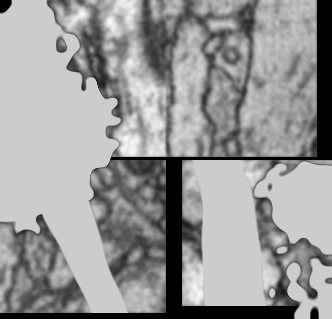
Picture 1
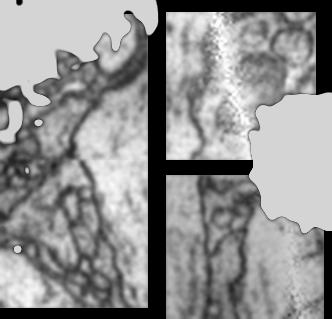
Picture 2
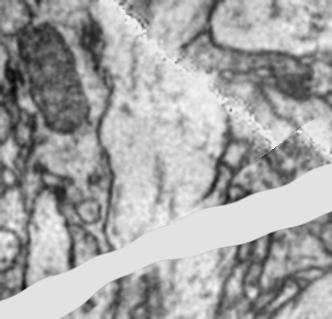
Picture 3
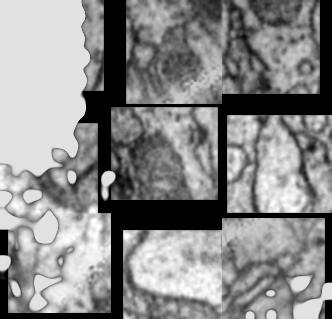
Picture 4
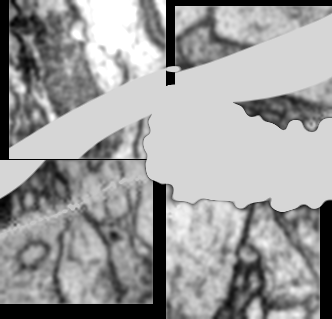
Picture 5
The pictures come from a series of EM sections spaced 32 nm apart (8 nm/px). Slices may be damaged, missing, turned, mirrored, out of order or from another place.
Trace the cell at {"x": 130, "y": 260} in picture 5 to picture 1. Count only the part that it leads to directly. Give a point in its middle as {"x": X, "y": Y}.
{"x": 222, "y": 105}

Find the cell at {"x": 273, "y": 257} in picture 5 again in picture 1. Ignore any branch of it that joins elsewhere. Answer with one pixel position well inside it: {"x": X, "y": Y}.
{"x": 125, "y": 227}

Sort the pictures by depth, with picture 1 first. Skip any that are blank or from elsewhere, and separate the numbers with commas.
1, 2, 3, 4, 5

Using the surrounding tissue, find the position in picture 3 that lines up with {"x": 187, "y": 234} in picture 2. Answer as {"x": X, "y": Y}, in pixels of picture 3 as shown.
{"x": 125, "y": 231}

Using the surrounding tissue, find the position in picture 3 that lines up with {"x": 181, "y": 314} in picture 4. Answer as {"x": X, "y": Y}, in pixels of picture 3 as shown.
{"x": 262, "y": 65}

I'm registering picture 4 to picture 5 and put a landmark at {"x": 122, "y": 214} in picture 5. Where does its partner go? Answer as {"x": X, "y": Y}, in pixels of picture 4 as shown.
{"x": 319, "y": 127}

